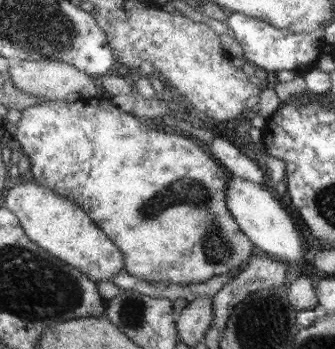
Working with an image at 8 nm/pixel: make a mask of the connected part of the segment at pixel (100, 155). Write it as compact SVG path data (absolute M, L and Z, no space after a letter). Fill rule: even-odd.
M81 99L78 101L70 102L70 101L44 101L43 103L26 107L21 110L22 116L20 121L16 123L16 140L20 142L20 146L22 146L23 153L27 158L30 159L30 174L32 174L32 178L35 178L34 181L38 183L42 183L44 186L48 187L48 190L54 190L56 194L63 195L64 198L71 199L72 202L75 202L76 205L83 207L85 211L90 215L92 219L103 229L103 231L108 235L108 238L111 238L115 241L116 246L119 246L120 250L123 251L123 258L126 260L126 270L132 275L136 276L136 278L146 281L148 283L169 283L169 284L180 284L180 285L191 285L200 282L211 281L212 276L224 274L224 272L228 273L229 271L234 271L235 269L239 269L246 264L246 262L256 253L255 243L251 241L247 237L247 234L244 234L242 230L240 230L239 223L235 221L234 215L231 213L228 204L227 204L227 190L228 190L228 182L230 182L230 178L226 176L226 170L218 164L218 160L214 160L212 156L208 156L194 140L188 140L188 136L180 133L168 133L160 132L160 130L152 130L152 128L148 128L146 124L142 124L142 120L138 120L138 117L132 113L124 112L123 109L118 108L118 106L110 106L108 108L108 99L106 99L106 106L100 106L100 104L90 104L90 99L88 99L88 104L86 104L86 99ZM166 196L170 196L172 198L172 202L166 202Z

